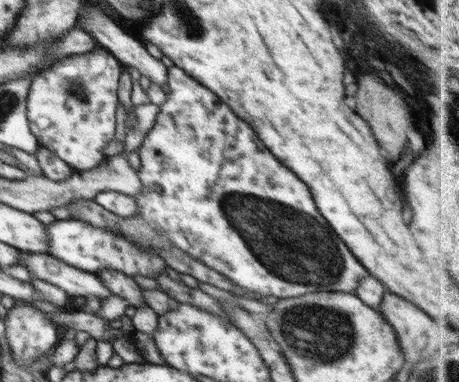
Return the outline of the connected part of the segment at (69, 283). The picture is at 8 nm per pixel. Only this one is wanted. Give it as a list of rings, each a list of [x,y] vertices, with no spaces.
[[[18,250],[20,264],[28,269],[31,278],[43,280],[72,296],[93,296],[101,302],[112,292],[96,273],[70,266],[50,254],[32,254]]]

